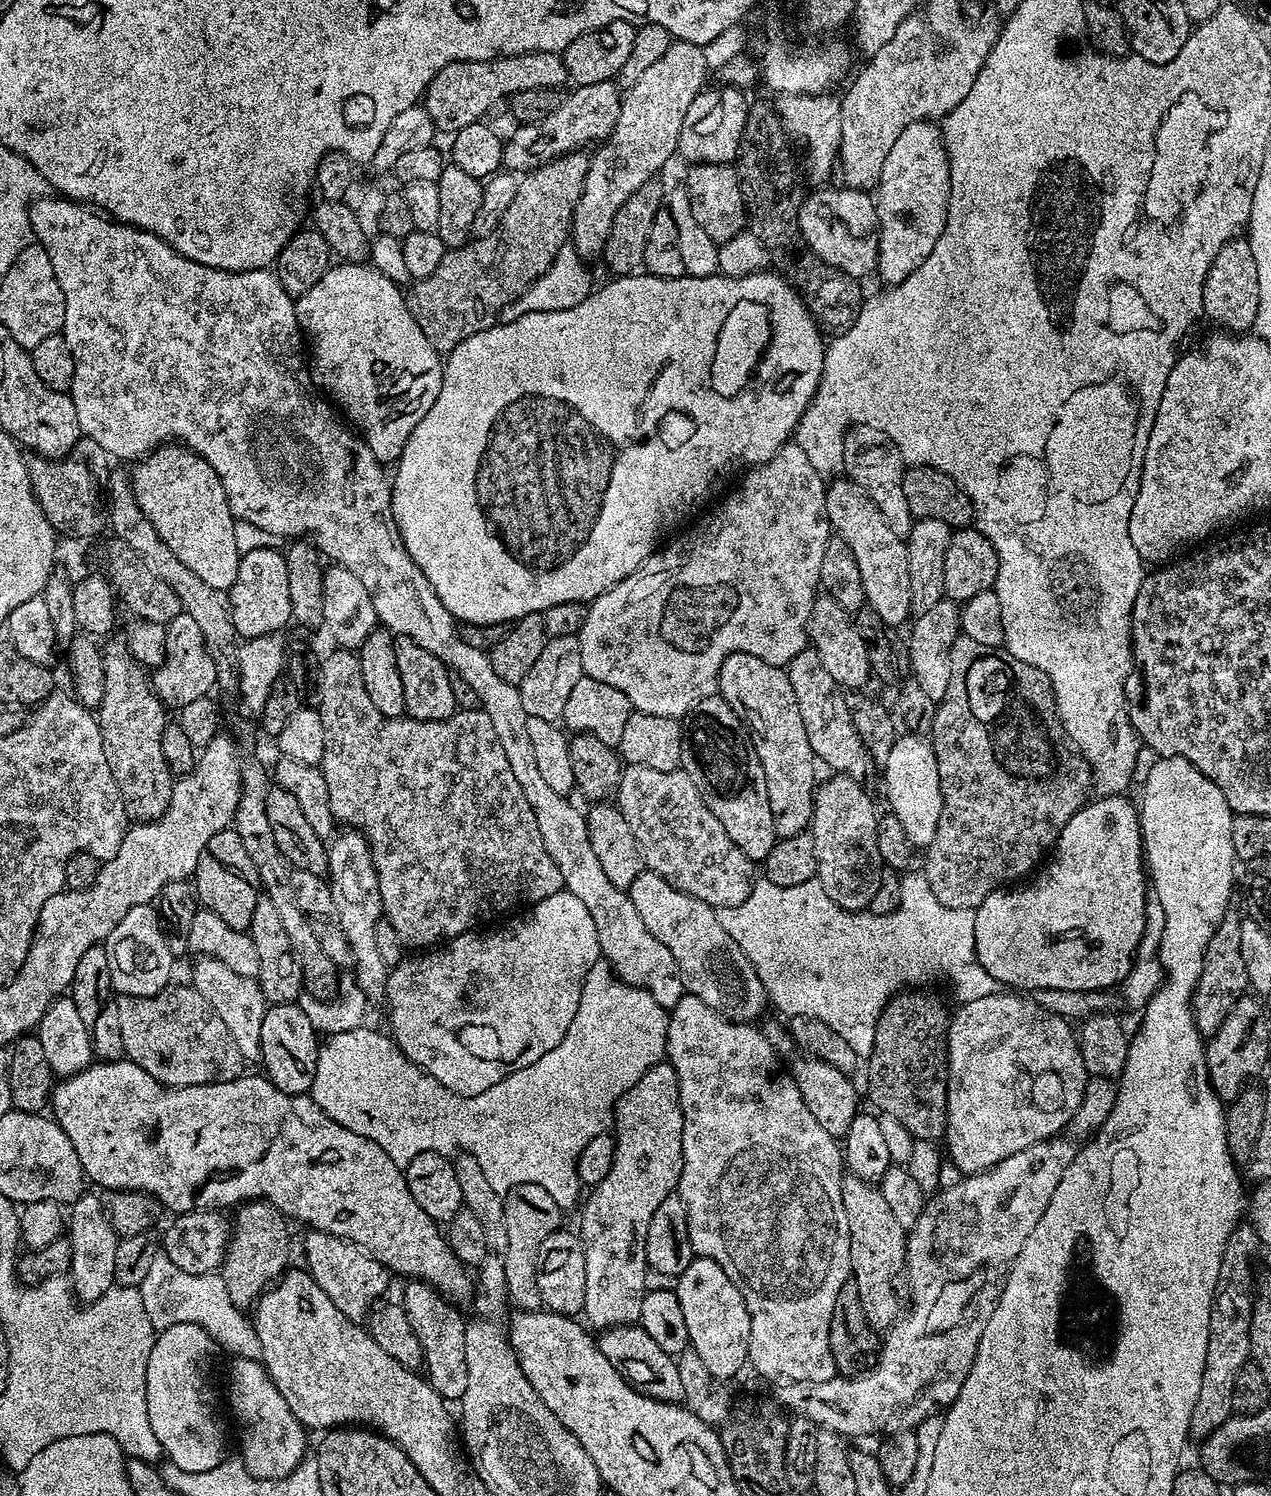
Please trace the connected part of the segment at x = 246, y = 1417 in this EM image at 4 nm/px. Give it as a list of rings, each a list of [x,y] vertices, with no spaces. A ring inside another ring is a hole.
[[[239,1358],[233,1359],[231,1363],[232,1369],[228,1372],[228,1408],[236,1419],[237,1430],[240,1431],[238,1459],[254,1480],[285,1480],[306,1458],[306,1452],[304,1452],[306,1429],[298,1422],[298,1418],[294,1418],[290,1406],[286,1406],[286,1398],[278,1394],[263,1363]]]

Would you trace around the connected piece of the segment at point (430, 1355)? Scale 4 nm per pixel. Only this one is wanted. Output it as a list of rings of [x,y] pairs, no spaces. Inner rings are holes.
[[[409,1279],[402,1307],[424,1355],[428,1385],[446,1402],[458,1402],[466,1394],[466,1319],[457,1305],[422,1280]]]

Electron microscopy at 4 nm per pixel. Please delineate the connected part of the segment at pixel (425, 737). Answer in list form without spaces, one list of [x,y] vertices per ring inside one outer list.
[[[333,651],[319,661],[320,673],[317,676],[315,699],[320,700],[318,711],[322,718],[322,730],[326,730],[326,746],[319,767],[326,778],[326,790],[330,790],[330,810],[337,825],[362,832],[368,839],[378,874],[378,890],[384,907],[382,916],[390,922],[390,926],[394,926],[401,944],[409,949],[416,948],[412,950],[428,950],[441,942],[454,939],[455,936],[461,936],[464,932],[479,929],[479,924],[484,924],[503,912],[515,913],[542,902],[542,898],[550,898],[550,894],[558,894],[564,888],[564,879],[558,866],[554,866],[554,858],[546,854],[534,810],[530,810],[530,802],[526,802],[526,794],[522,794],[522,786],[518,786],[518,778],[514,778],[510,770],[510,761],[502,750],[502,742],[498,742],[498,734],[494,734],[494,722],[490,722],[490,718],[486,718],[486,714],[479,710],[457,710],[445,720],[384,716],[382,710],[378,710],[374,702],[370,702],[370,694],[366,694],[359,655],[355,651]]]

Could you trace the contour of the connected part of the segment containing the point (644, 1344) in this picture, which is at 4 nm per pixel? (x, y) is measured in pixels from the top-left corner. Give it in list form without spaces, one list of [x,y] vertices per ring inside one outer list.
[[[609,1328],[599,1333],[598,1343],[610,1366],[614,1366],[614,1370],[618,1370],[624,1381],[636,1392],[666,1404],[678,1404],[683,1401],[682,1377],[678,1374],[677,1357],[666,1354],[666,1350],[657,1346],[654,1338],[650,1338],[644,1328]]]

